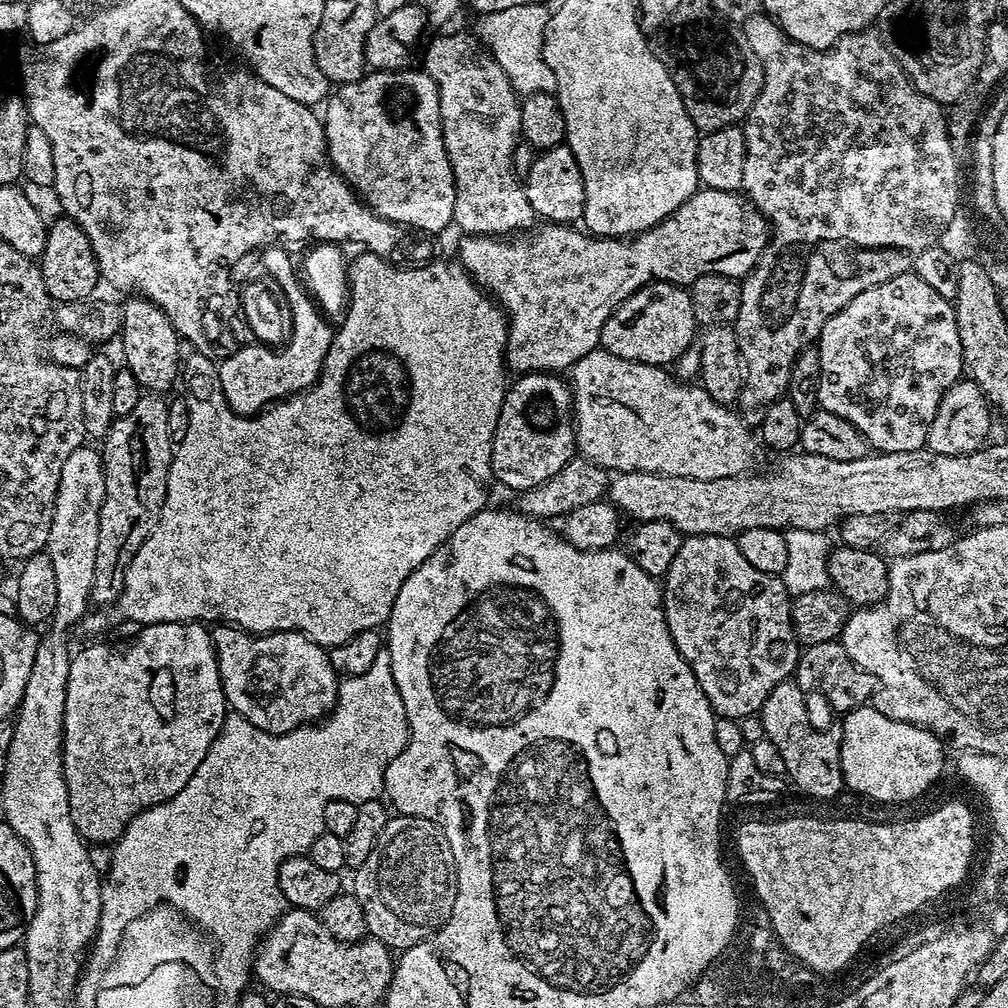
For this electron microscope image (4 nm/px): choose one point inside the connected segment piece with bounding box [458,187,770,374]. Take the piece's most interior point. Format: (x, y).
(556, 287)

